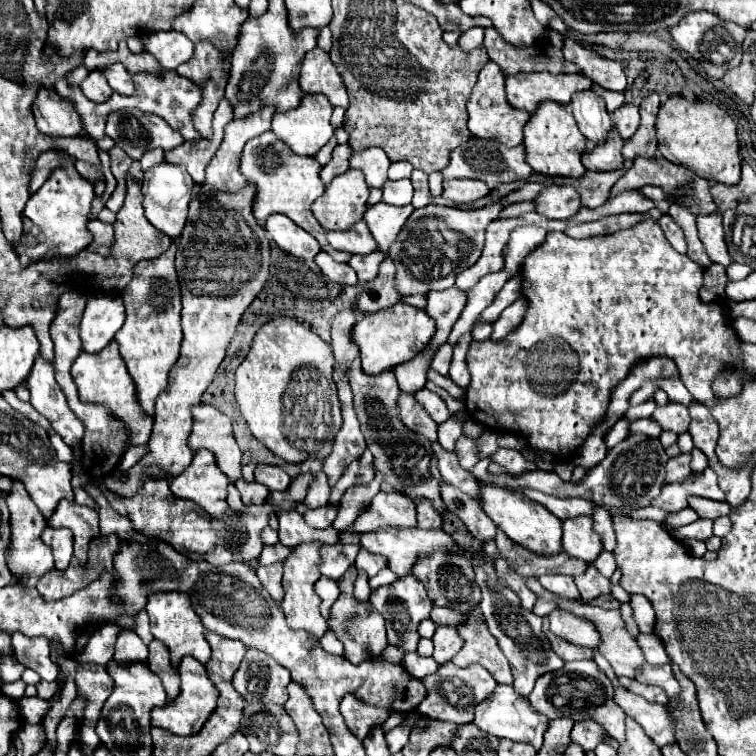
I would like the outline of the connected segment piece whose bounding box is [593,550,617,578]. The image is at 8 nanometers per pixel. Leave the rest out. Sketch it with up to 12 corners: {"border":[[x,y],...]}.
{"border":[[605,552],[593,564],[611,578],[617,570],[613,554]]}

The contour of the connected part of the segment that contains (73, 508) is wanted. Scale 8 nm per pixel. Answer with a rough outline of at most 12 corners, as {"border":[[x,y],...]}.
{"border":[[61,500],[51,528],[73,532],[75,556],[87,562],[89,540],[99,536],[97,512]]}

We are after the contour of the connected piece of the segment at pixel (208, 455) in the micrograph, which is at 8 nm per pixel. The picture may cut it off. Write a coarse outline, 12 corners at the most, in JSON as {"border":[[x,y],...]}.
{"border":[[197,450],[171,480],[177,498],[223,518],[229,478],[213,452]]}

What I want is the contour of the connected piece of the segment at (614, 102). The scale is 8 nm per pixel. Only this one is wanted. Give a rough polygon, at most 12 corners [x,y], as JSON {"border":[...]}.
{"border":[[591,86],[593,92],[605,100],[607,112],[613,114],[615,108],[625,102],[621,92]]}

